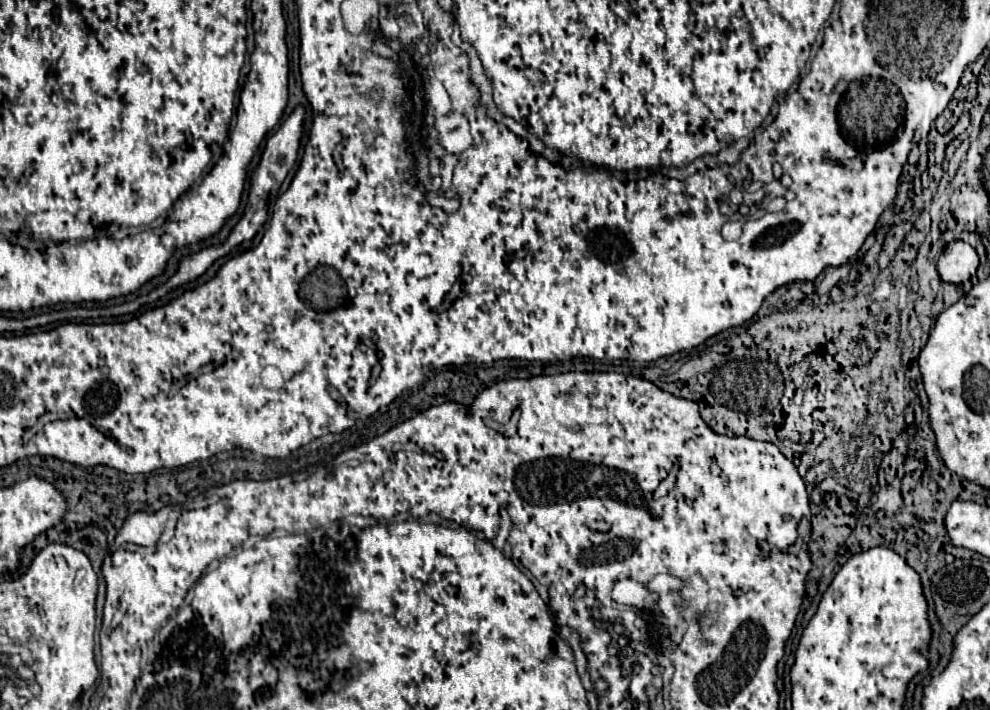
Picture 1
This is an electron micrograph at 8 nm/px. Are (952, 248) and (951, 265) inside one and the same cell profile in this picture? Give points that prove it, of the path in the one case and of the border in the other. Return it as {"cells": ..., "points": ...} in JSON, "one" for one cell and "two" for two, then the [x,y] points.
{"cells":"one","points":[[952,257]]}

